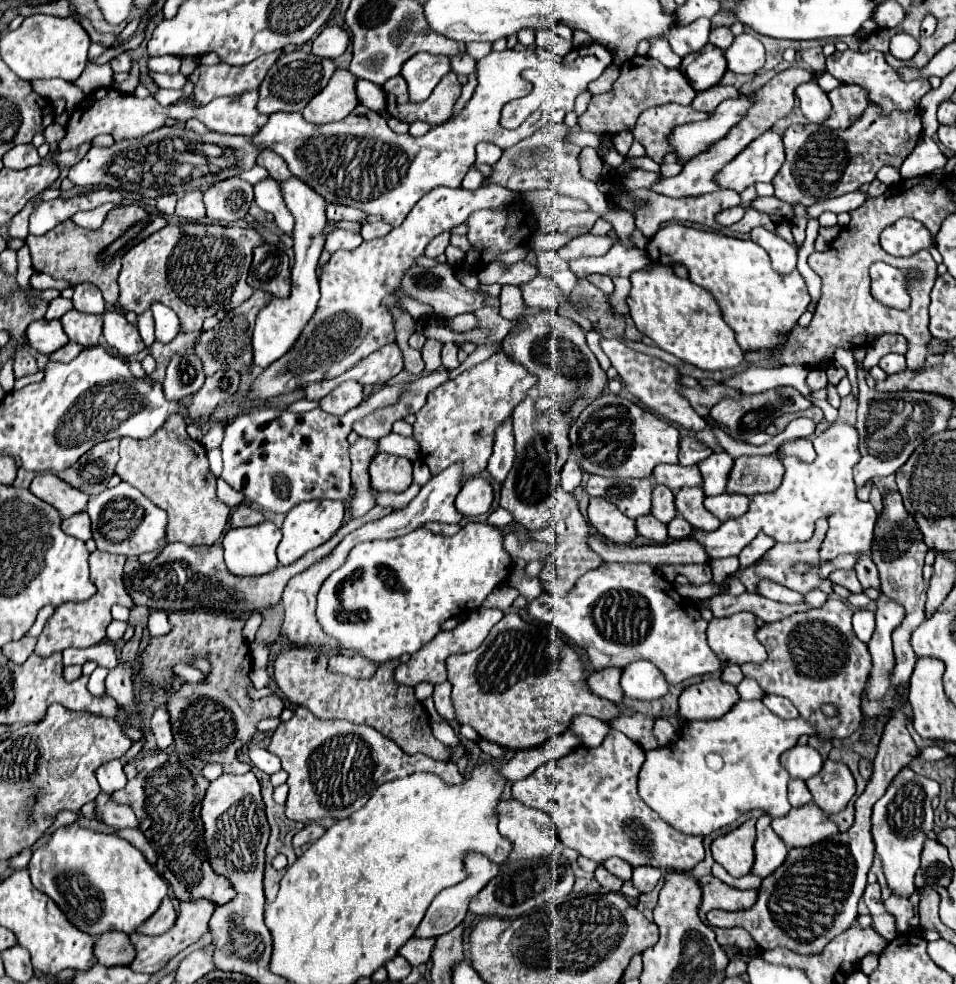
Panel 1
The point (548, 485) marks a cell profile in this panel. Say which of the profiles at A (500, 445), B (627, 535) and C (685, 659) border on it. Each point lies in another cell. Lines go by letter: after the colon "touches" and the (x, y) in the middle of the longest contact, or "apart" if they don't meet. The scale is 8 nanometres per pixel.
A: touches (514, 449)
B: touches (588, 522)
C: touches (575, 582)

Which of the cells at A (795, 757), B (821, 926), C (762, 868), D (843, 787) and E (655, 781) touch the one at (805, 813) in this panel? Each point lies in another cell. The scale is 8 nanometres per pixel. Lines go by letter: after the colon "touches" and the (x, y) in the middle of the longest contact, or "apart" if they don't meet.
A: apart
B: touches (814, 843)
C: touches (778, 834)
D: touches (820, 807)
E: touches (782, 815)

